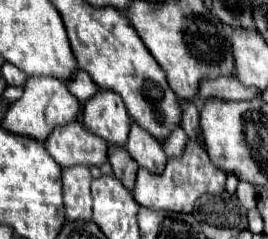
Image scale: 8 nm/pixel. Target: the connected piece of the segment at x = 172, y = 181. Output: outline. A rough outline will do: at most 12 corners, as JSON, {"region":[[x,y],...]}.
{"region":[[187,140],[167,172],[139,168],[133,198],[189,214],[199,196],[225,192],[225,172]]}

